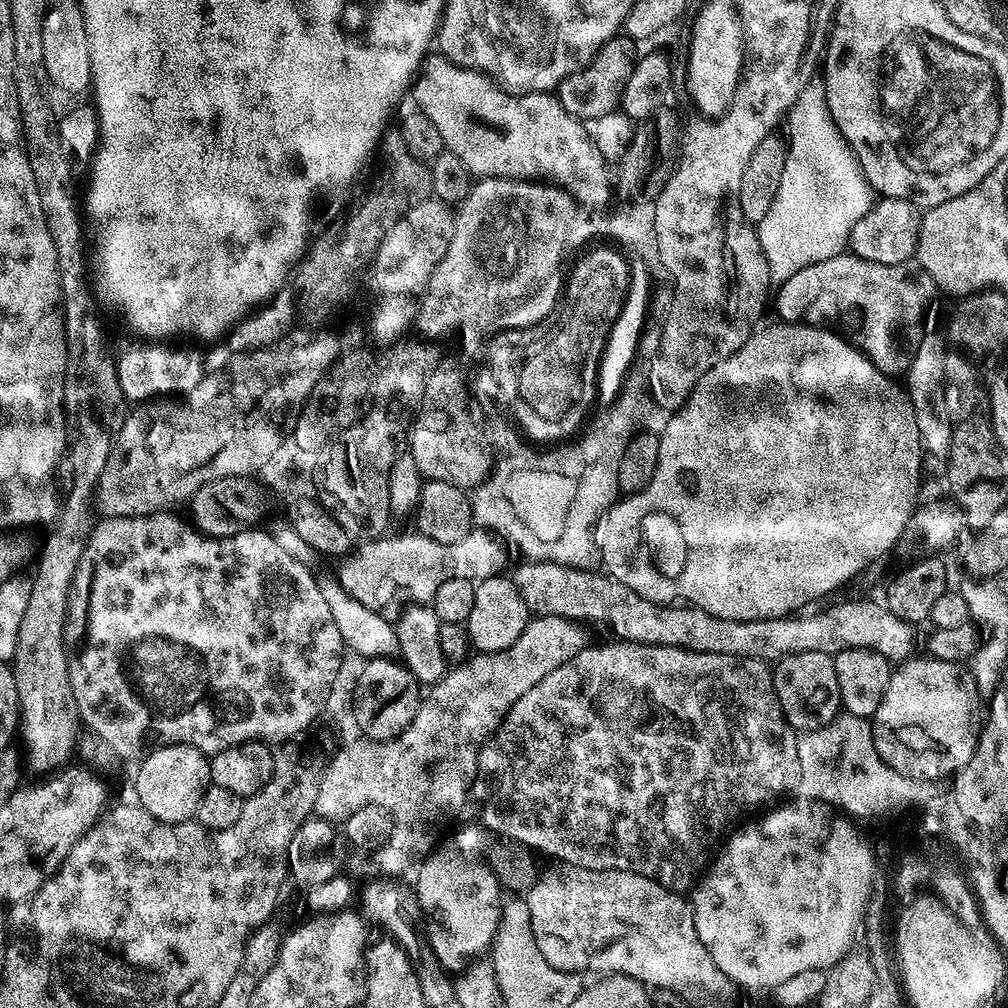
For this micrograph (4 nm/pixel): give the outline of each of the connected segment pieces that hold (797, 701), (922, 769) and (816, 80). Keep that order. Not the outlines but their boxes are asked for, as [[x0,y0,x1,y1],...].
[[772,652,841,732],[870,658,982,782],[758,75,874,286]]

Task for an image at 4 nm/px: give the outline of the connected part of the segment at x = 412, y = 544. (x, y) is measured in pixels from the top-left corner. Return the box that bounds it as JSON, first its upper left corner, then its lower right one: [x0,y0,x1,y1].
[338,531,508,614]

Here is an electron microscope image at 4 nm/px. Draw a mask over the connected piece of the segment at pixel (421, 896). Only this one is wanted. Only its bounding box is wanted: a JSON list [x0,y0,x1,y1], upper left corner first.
[415,850,502,956]

